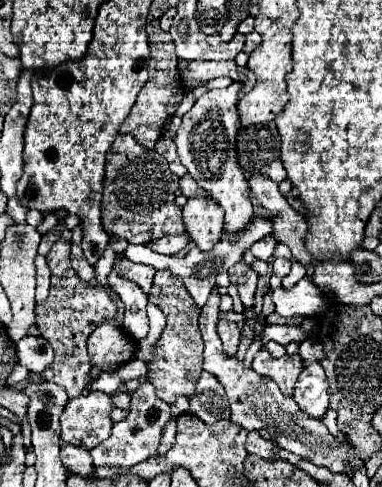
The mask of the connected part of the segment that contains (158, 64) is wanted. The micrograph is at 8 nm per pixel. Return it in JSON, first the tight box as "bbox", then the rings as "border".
{"bbox":[121,20,185,150],"border":[[[153,20],[147,24],[147,36],[149,36],[149,48],[151,48],[151,60],[149,60],[149,80],[145,82],[145,86],[141,88],[137,102],[133,104],[129,116],[125,118],[125,122],[121,124],[121,134],[133,134],[137,138],[137,142],[141,142],[141,146],[153,150],[155,142],[161,138],[163,134],[163,124],[169,116],[173,116],[173,112],[177,110],[179,102],[183,100],[185,92],[179,80],[177,86],[177,56],[175,56],[175,46],[169,40],[169,32],[163,32],[159,28],[159,22]]]}

